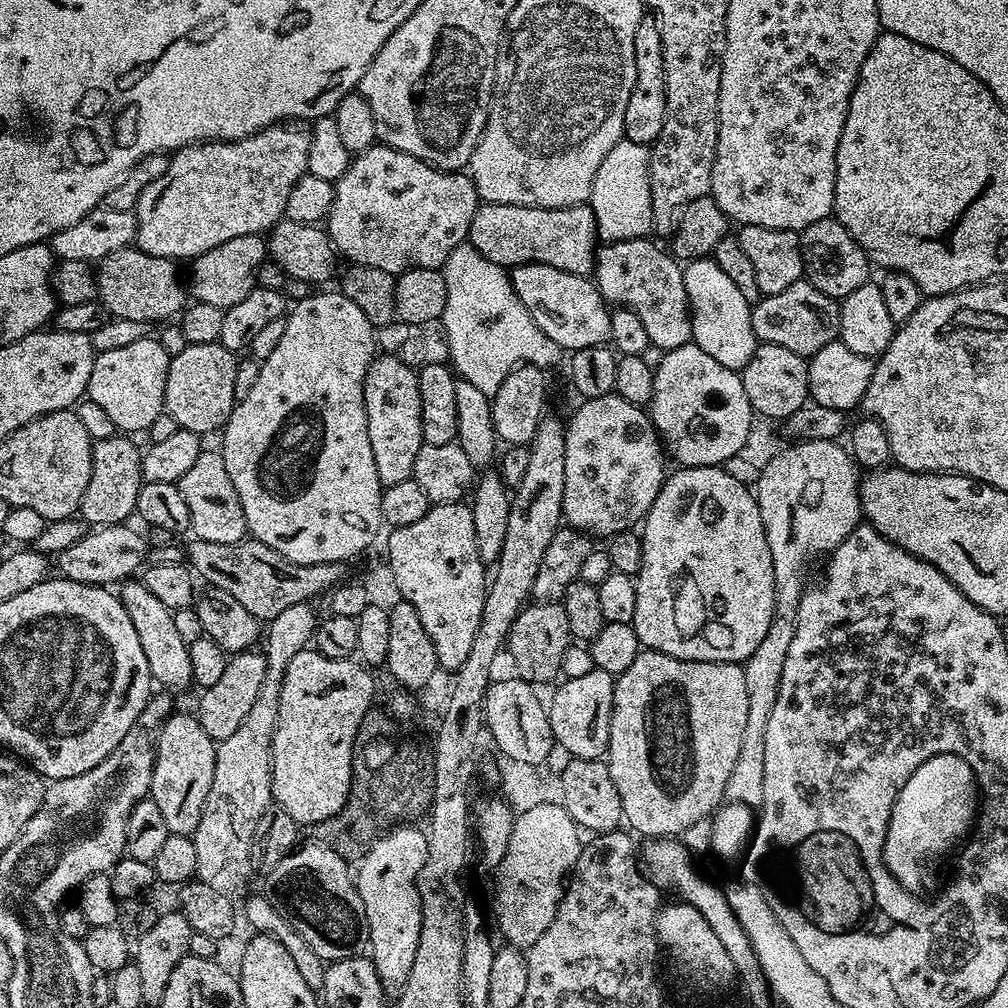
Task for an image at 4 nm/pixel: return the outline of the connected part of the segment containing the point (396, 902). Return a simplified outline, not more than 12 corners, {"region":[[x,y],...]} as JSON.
{"region":[[396,826],[354,883],[385,993],[410,978],[426,835]]}

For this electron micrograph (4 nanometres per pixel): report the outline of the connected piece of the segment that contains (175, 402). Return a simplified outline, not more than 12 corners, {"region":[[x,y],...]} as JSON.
{"region":[[184,344],[164,374],[164,411],[219,433],[238,401],[237,353]]}

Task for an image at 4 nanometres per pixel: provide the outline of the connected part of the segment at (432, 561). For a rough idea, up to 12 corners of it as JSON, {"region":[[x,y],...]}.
{"region":[[471,507],[387,534],[386,563],[440,668],[474,646],[486,566]]}

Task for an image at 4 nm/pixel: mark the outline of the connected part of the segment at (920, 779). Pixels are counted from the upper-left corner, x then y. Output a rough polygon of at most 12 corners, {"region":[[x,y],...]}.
{"region":[[966,761],[922,762],[896,799],[884,864],[935,889],[940,856],[973,831]]}

